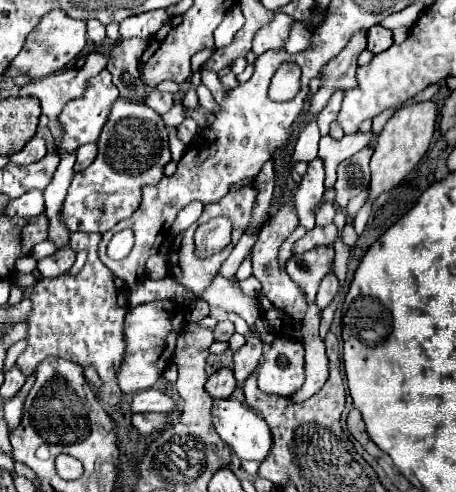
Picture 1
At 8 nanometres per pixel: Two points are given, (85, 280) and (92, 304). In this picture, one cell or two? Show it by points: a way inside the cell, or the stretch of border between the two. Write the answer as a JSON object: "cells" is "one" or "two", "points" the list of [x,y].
{"cells":"one","points":[[88,292]]}

